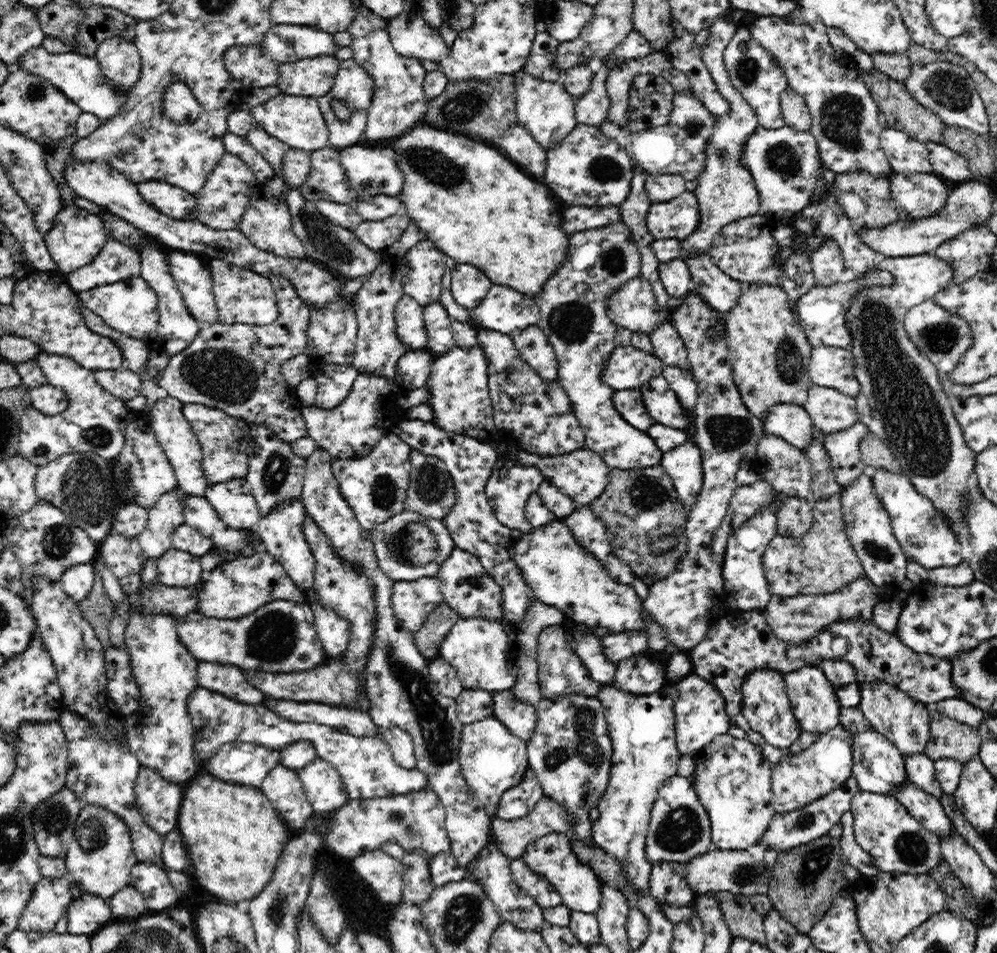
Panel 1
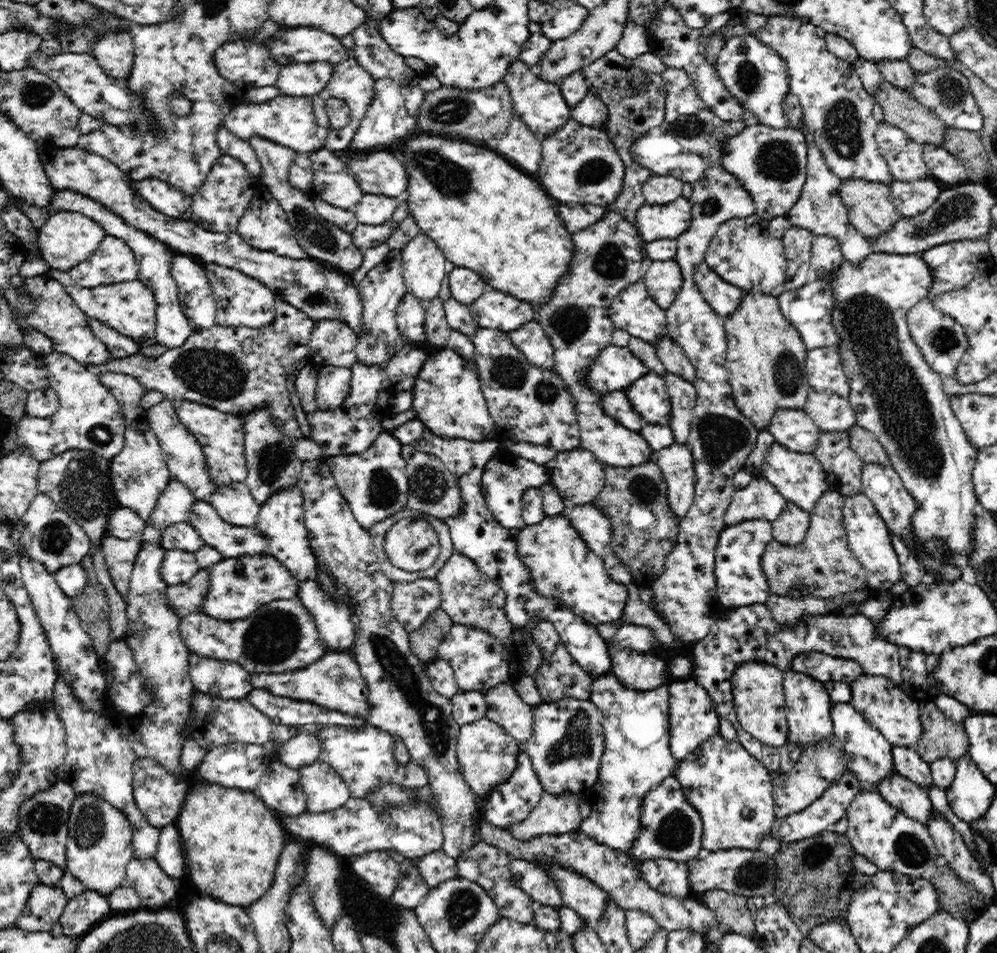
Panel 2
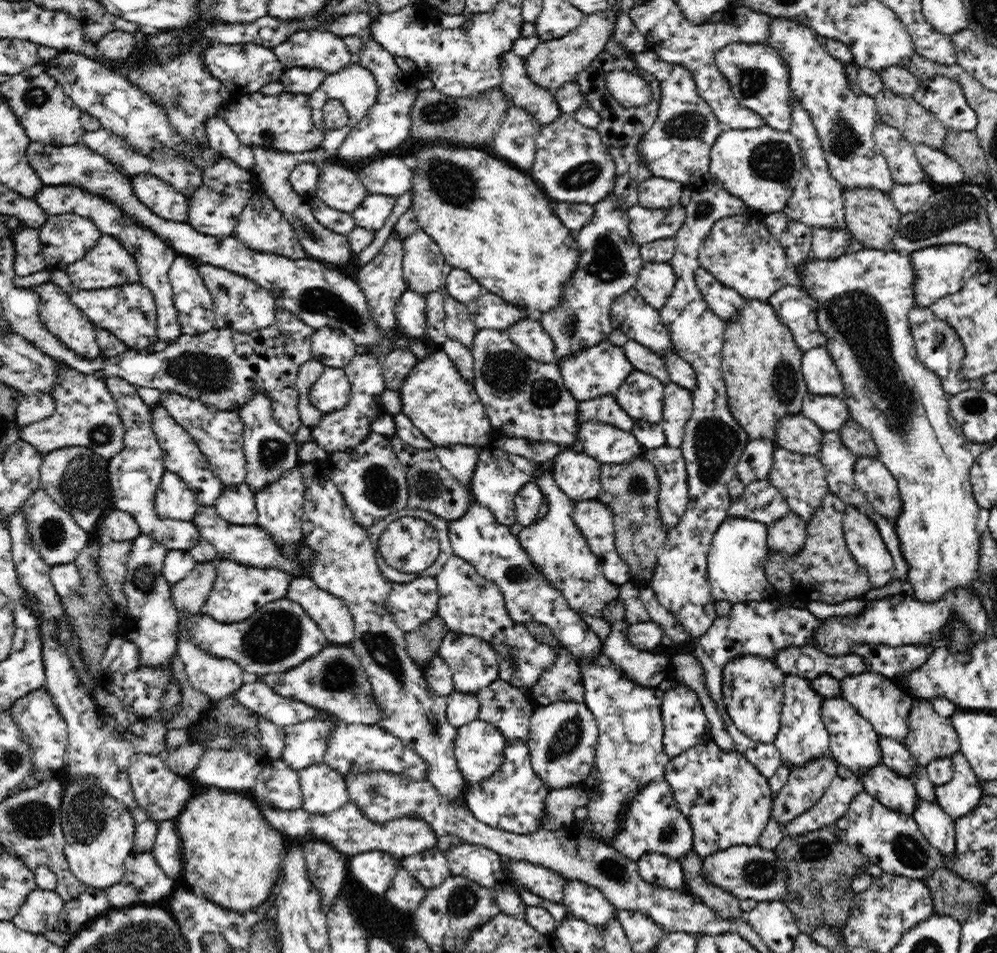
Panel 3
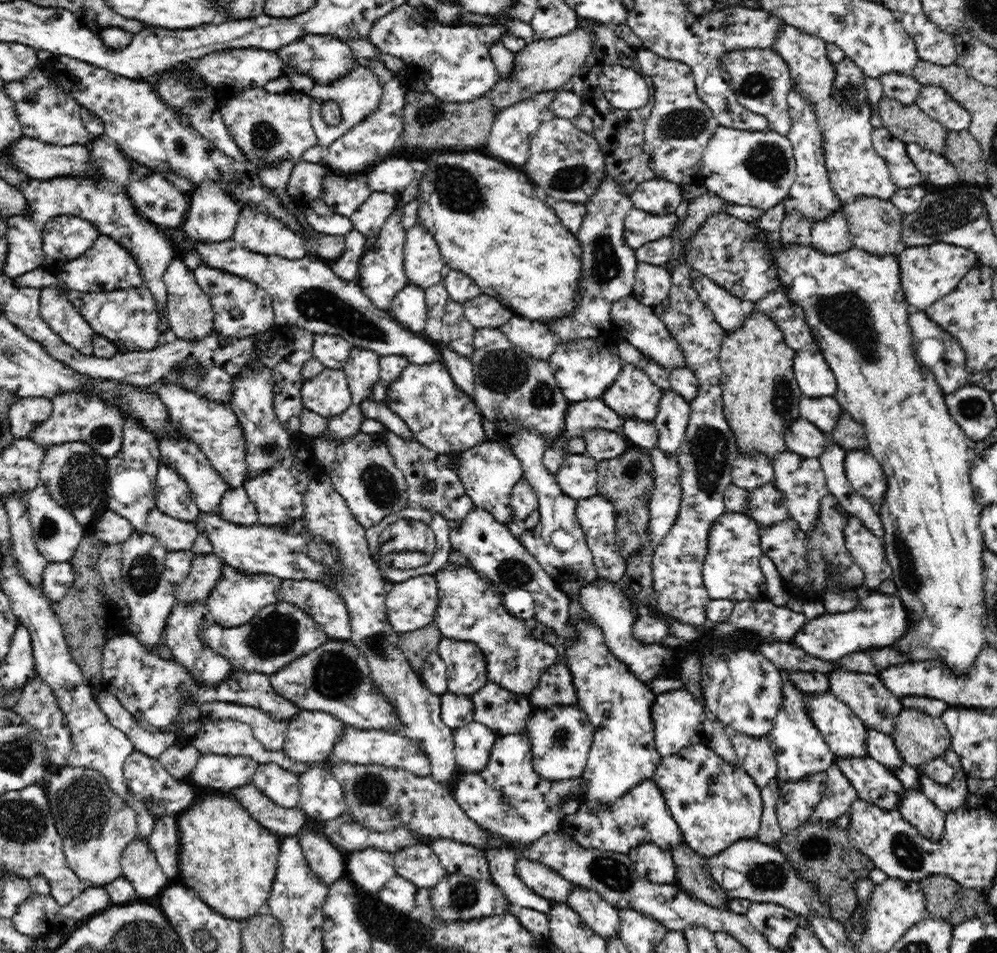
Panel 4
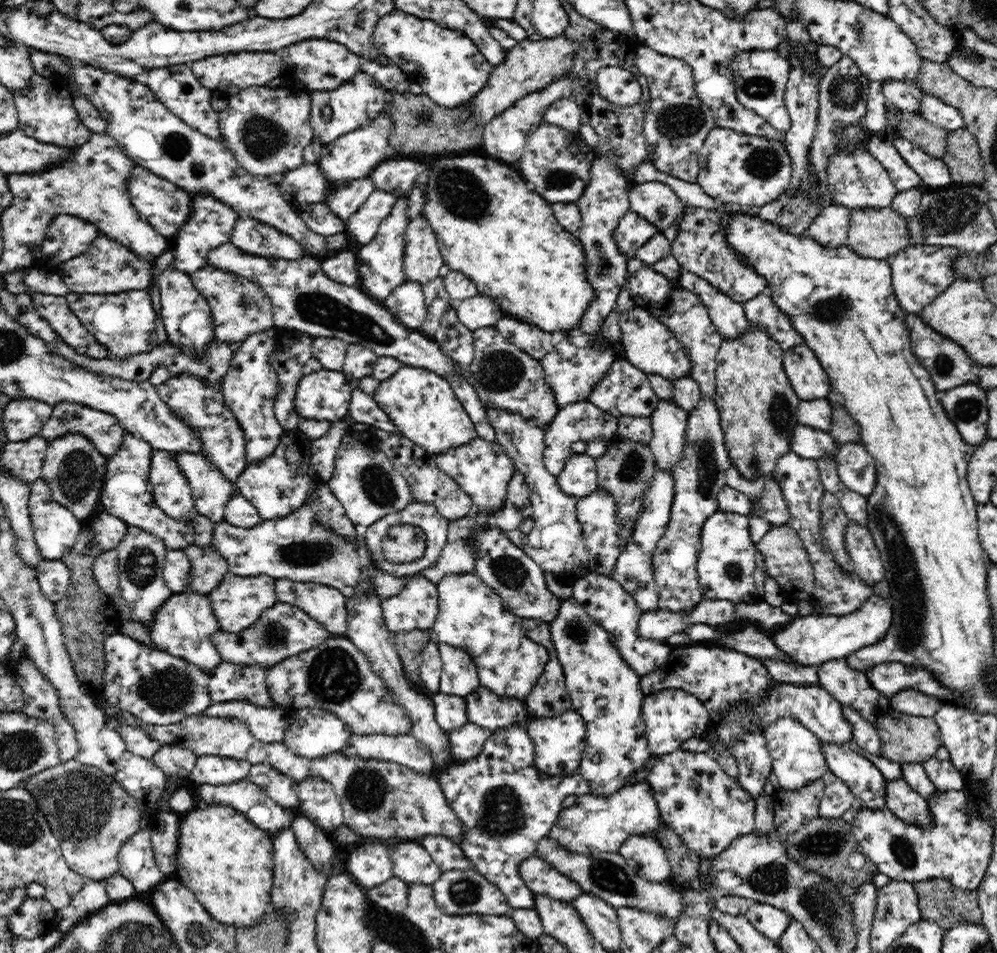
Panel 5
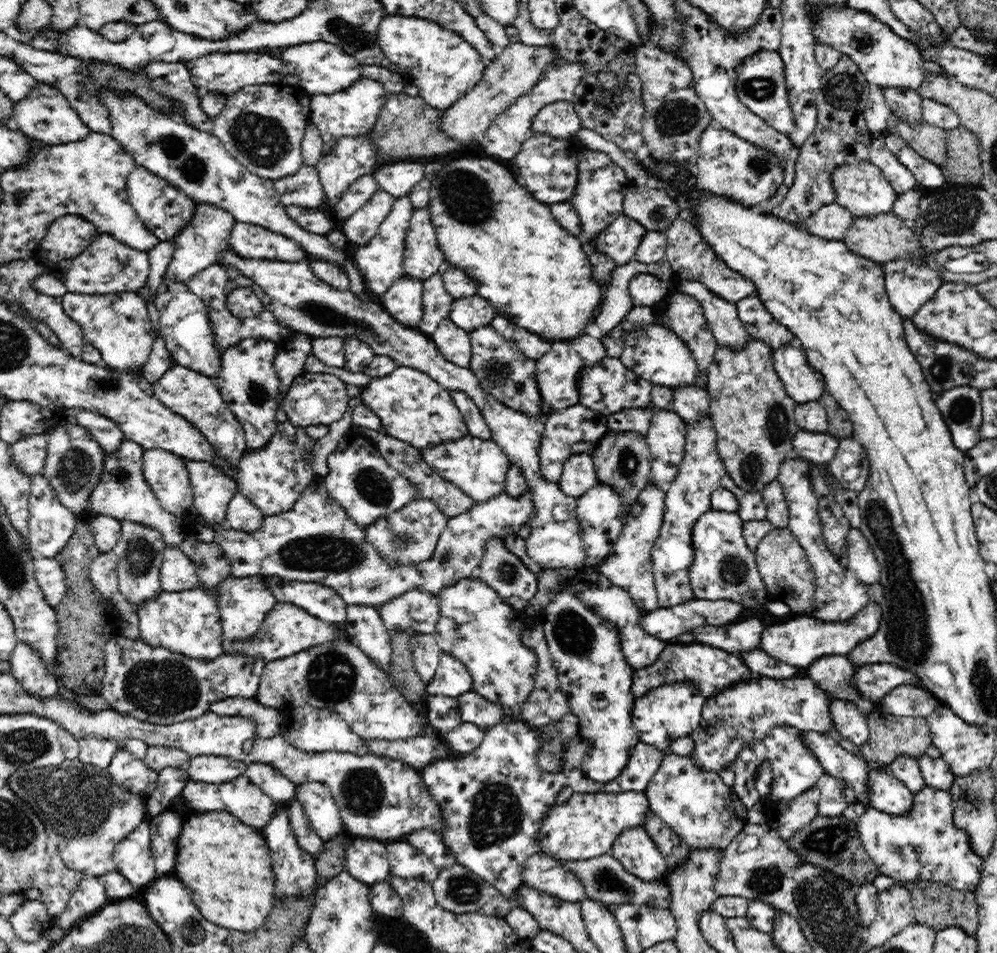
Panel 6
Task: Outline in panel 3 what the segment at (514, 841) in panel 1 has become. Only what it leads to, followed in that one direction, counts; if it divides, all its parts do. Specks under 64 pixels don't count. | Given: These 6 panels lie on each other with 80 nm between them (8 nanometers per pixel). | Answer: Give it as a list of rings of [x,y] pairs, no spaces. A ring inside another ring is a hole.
[[[566,788],[564,790],[551,790],[544,802],[546,816],[542,828],[550,830],[569,830],[577,824],[574,810],[579,806],[586,806],[588,801],[584,788]]]

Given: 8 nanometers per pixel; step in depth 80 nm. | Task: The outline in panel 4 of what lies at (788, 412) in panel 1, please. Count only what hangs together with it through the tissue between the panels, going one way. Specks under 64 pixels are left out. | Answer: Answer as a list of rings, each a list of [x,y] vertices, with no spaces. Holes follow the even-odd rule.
[[[799,417],[784,429],[786,448],[806,458],[818,458],[826,450],[828,434]]]

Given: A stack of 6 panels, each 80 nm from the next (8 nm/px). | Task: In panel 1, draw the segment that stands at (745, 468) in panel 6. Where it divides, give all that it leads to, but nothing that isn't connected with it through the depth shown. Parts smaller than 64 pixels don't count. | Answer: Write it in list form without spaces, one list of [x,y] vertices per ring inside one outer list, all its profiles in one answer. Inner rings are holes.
[[[780,284],[745,285],[733,310],[723,314],[735,385],[744,406],[762,421],[774,404],[803,406],[813,384],[809,375],[813,347],[789,302],[788,293]]]

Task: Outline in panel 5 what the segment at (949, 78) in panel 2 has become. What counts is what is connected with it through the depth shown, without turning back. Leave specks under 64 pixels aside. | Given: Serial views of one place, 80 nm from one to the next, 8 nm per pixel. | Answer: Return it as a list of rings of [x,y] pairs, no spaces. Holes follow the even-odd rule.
[[[923,94],[918,114],[948,132],[964,127],[962,113],[932,95]]]

